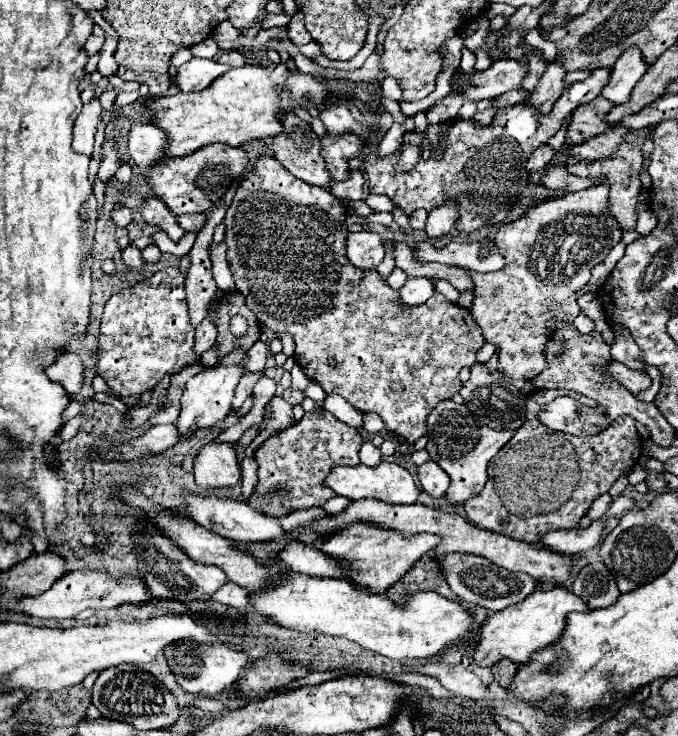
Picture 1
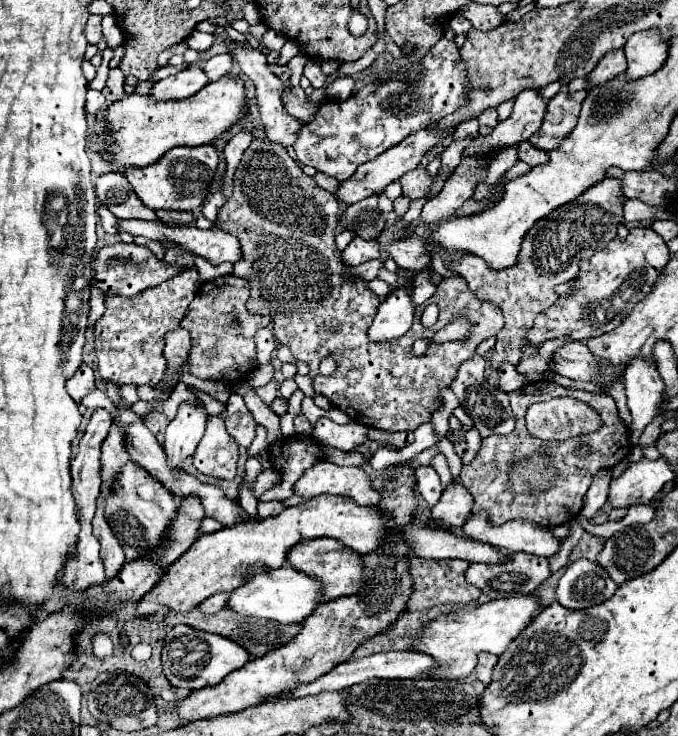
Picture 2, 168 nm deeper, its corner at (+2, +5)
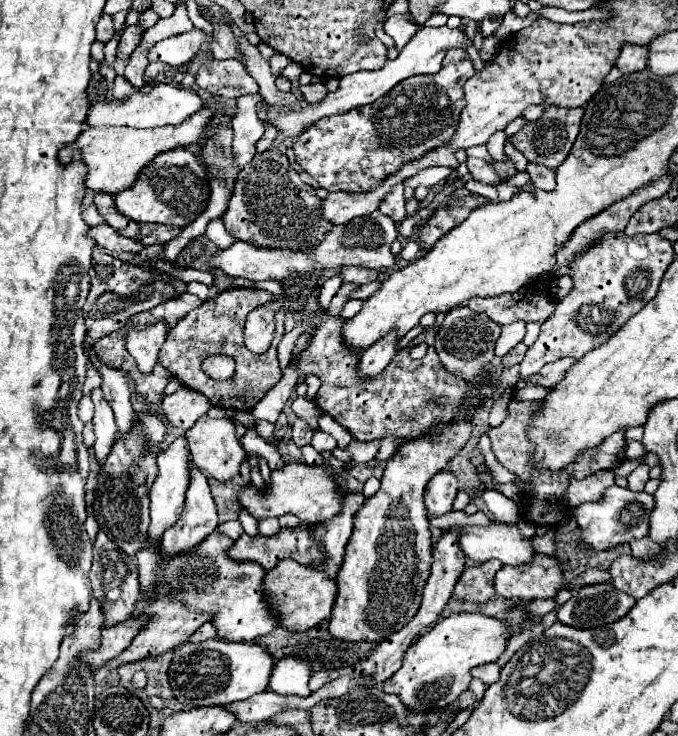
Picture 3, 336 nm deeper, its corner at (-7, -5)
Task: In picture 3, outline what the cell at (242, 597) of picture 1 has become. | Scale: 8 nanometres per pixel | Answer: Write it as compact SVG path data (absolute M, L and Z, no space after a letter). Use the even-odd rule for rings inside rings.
M207 621L189 639L191 641L203 641L203 639L213 639L213 637L217 637L217 629L215 629L215 625L211 621Z

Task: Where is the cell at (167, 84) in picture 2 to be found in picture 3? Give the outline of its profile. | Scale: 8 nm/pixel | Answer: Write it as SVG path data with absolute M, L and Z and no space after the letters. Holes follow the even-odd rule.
M119 75L115 79L115 87L111 91L91 89L91 93L95 95L95 103L91 105L89 117L87 117L87 123L91 127L129 125L129 127L137 127L137 129L149 129L149 127L161 127L161 125L179 125L187 117L197 113L205 103L193 89L177 87L171 83L155 83L153 91L149 95L145 95Z

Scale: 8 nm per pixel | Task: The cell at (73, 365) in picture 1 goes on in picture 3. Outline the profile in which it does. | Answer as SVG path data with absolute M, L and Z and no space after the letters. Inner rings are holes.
M91 393L83 395L83 399L79 401L79 417L81 421L89 423L93 419L93 401L91 401Z

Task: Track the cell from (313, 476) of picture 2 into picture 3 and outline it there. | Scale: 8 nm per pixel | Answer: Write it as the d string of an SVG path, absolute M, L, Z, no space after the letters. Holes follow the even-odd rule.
M287 463L285 467L271 473L271 481L265 493L259 493L253 485L245 487L239 495L239 505L245 507L255 519L281 517L283 513L293 513L303 523L317 523L337 517L341 513L343 499L345 495L339 491L337 479L331 469L307 463Z

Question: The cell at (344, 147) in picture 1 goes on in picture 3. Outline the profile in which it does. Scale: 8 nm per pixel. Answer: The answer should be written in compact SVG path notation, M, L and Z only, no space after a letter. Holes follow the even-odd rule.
M449 49L439 73L409 77L375 103L319 119L317 125L303 131L293 143L297 163L327 191L369 191L395 173L401 163L419 159L453 137L459 113L465 107L463 85L475 73L473 63L463 49Z

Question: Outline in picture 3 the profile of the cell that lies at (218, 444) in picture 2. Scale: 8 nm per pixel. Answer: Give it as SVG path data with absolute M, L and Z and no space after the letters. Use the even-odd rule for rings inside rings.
M201 417L189 431L187 431L191 455L193 455L193 465L203 471L205 475L211 475L213 479L225 483L233 477L239 475L241 463L247 459L247 453L243 451L237 435L235 435L235 425L231 419L211 419L211 417Z

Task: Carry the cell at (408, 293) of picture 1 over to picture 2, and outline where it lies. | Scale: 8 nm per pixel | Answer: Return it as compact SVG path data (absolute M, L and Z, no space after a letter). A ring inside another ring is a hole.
M396 289L378 307L378 313L368 329L370 341L390 341L402 337L414 321L412 291Z

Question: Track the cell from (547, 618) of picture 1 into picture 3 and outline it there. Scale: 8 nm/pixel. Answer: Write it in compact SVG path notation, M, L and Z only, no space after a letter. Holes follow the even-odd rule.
M483 613L449 615L435 623L429 633L419 635L417 641L411 643L405 651L401 669L383 683L383 691L401 695L401 701L415 711L419 711L419 707L425 711L449 707L463 691L469 689L473 667L499 661L509 635L509 625L499 617Z

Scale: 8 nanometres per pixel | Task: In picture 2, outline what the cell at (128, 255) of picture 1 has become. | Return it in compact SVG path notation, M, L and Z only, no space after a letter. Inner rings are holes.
M116 243L116 245L106 245L98 249L96 257L92 259L92 271L94 271L94 285L106 293L106 295L124 295L124 297L134 297L144 289L156 287L186 267L180 267L176 263L164 263L152 255L148 247L134 245L134 243Z

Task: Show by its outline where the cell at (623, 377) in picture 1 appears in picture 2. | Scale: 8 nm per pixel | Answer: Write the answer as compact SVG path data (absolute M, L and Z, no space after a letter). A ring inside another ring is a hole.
M572 341L554 351L550 369L568 379L592 381L602 365L604 363L596 363L596 357L588 353L588 347L584 343Z

